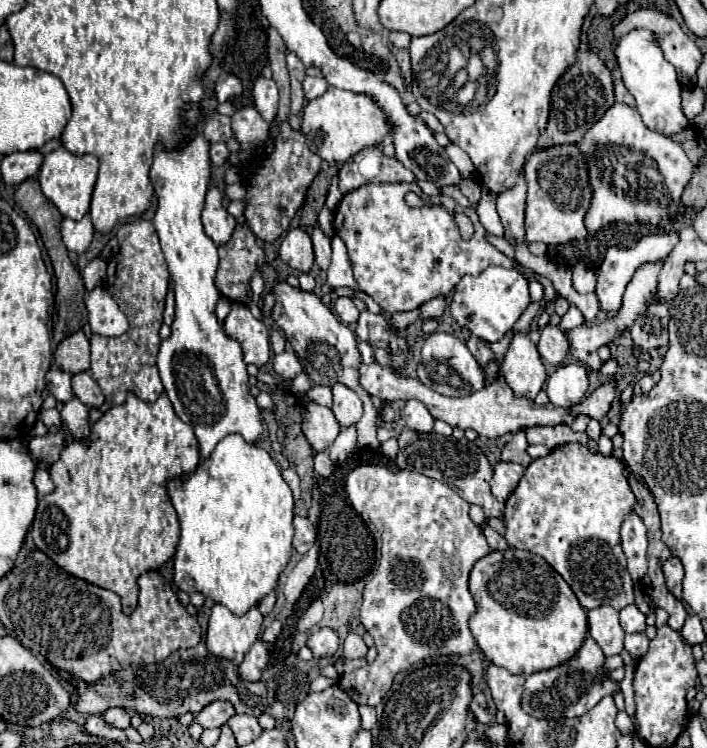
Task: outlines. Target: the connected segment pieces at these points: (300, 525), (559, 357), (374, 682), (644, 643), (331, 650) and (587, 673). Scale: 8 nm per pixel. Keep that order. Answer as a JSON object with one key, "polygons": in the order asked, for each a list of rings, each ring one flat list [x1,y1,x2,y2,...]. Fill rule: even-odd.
{"polygons":[[[295,516,295,518,293,518,293,526,295,526,293,548,295,548,299,554,305,554,305,552,315,544,317,530,315,530,315,526,313,526,307,518,301,518,301,516]],[[547,324,541,330,541,340,539,340,537,348,539,348,539,354,545,362,559,366,569,352,569,342,567,342,567,336,561,332,559,326]],[[367,464,367,466,359,466,355,468,349,476,347,476,347,494,349,494,349,500,355,502,353,508,359,512,359,508,365,508,369,512,369,518,371,522,377,526,377,530,381,532,381,540,383,540,383,546,381,546,381,564,379,564,379,570,377,574,373,576,373,580,363,588,363,604,361,604,361,624,365,626,365,630,371,634,371,636,377,636,379,638,379,656,375,658,373,664,369,666,363,666,363,668,357,668,349,674,343,674,341,676,341,686,343,690,349,694,351,700,355,700,357,704,367,704,367,706,377,706,383,696,387,694,387,690,391,688,393,684,393,678,399,670,407,670,409,666,417,664,419,660,423,658,431,658,431,656,443,656,443,654,469,654,473,648,475,648,475,638,467,626,469,618,475,614,475,600,469,592,469,572,473,568,473,564,487,556,491,552,485,536,483,536,483,526,475,524,471,518,469,518,469,504,465,500,461,500,461,496,457,496,457,492,453,488,449,488,447,484,439,482,439,480,433,480,433,478,427,478,427,476,421,476,419,472,409,472,409,470,399,470,399,472,391,472,389,468,385,466,377,466,377,464]],[[643,632,637,634,627,634,625,636,625,650,633,656,633,658,641,658,647,652,649,646,649,638]],[[319,628,307,638,307,648,313,652,315,658,335,656,339,652,339,638,331,628]],[[591,636,583,642,579,652,567,660,565,664,543,670,537,674,527,676,525,690,521,696,521,708,523,712,529,712,529,716,543,718,543,720,557,720,557,718,575,718,591,710,605,694,615,694,619,690,619,682,613,682,605,678,605,670,601,668,605,662,605,654,595,644]]]}

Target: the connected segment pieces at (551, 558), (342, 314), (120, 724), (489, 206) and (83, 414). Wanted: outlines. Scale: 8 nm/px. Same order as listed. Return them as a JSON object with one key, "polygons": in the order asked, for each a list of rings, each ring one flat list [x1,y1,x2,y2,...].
{"polygons":[[[563,444,561,448,553,448,545,458,533,460,519,486,507,498,503,516,507,528,505,540,513,548,543,556,565,578,585,610,603,604,623,608,633,604,633,582,621,550,619,528,625,522,625,516,633,510,635,494,623,474,623,464,615,456,589,452,583,444]],[[341,296,341,298,335,300,335,312,337,312,337,316,339,316,345,324,355,324,357,318,359,318,357,306,353,304,351,298,345,298,345,296]],[[109,708,103,712,103,720,115,728,125,730,129,726,129,712,125,708]],[[481,184,481,200,477,206,477,214,479,214,479,220,487,232,503,238,503,224,495,210,495,194,489,192,489,188,485,188,483,184]],[[79,398,69,400,61,410,63,426,69,428,69,434,73,438,85,438,89,434,89,422,87,422,87,406,81,404]]]}

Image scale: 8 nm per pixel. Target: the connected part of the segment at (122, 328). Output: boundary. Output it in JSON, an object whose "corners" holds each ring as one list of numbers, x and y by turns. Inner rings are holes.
{"corners":[[96,286,89,292,85,304,89,312,91,332,101,336,121,336,127,332,127,316,119,310,119,306,102,286]]}

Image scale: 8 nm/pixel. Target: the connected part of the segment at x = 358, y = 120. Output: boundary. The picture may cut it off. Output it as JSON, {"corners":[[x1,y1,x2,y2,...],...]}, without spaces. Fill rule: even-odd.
{"corners":[[329,86,327,92,315,100,309,100,303,108,301,132,313,154,321,156,329,164,347,162,351,156,363,148,381,144,387,134,391,134,391,124,385,118,381,106,369,94,355,94]]}

